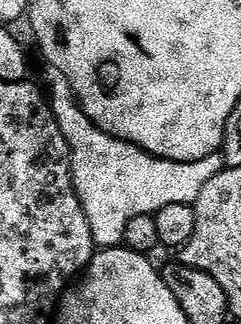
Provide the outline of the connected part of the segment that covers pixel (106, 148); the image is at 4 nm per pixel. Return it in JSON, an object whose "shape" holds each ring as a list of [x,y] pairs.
{"shape":[[[46,66],[44,70],[45,79],[50,83],[49,91],[47,87],[47,99],[52,106],[55,121],[69,146],[69,168],[73,174],[73,188],[83,205],[83,213],[87,213],[87,225],[91,225],[91,237],[98,248],[122,246],[125,242],[127,221],[135,217],[154,216],[159,209],[163,209],[163,205],[196,203],[203,185],[207,185],[211,177],[222,171],[223,162],[220,154],[208,155],[190,163],[176,163],[170,159],[161,159],[157,155],[147,153],[142,147],[136,147],[127,141],[103,133],[103,129],[96,127],[81,110],[81,105],[71,85],[63,77],[63,73],[59,73],[59,69],[51,66]]]}

